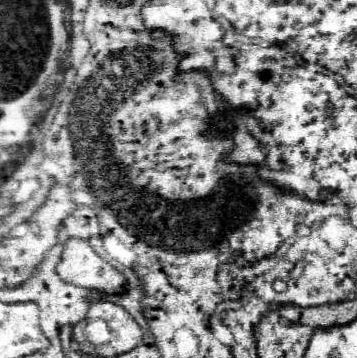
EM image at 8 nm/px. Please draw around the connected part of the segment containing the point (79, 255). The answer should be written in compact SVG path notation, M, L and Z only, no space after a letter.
M69 239L65 243L57 273L67 283L105 295L121 295L127 287L125 275L109 265L105 259L101 259L83 239Z

